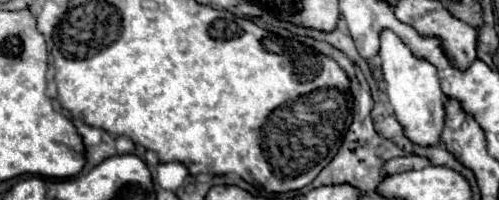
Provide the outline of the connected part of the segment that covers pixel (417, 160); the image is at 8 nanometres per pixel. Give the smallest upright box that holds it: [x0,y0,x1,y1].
[382,157,428,175]

